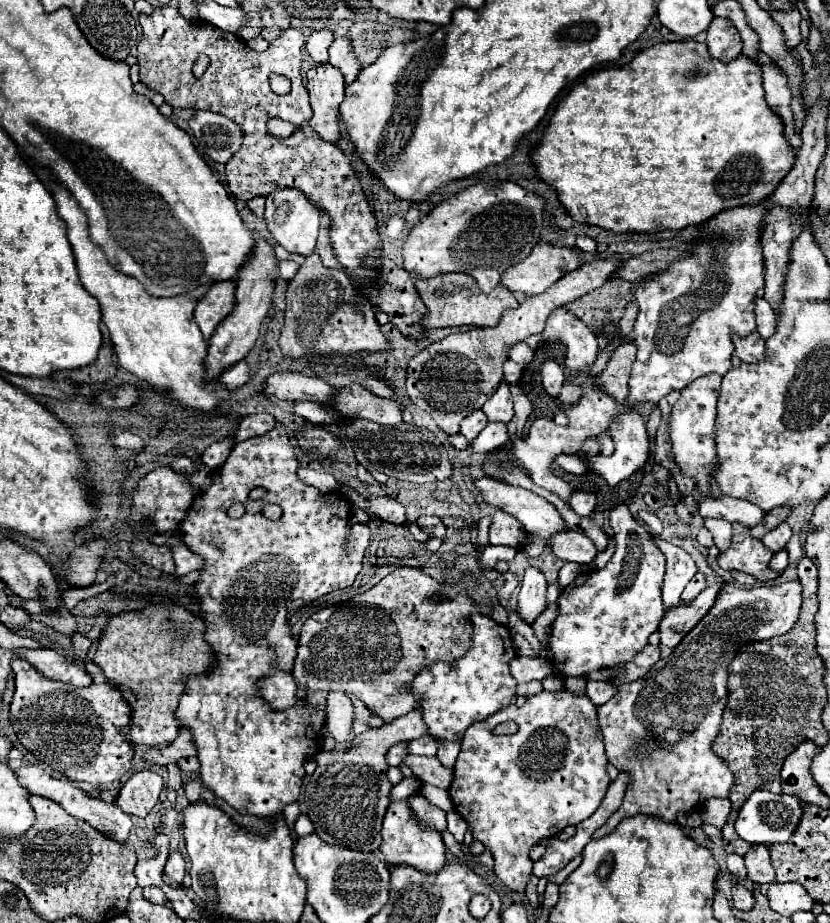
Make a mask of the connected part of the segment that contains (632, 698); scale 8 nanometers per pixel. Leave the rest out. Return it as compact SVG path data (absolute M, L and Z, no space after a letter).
M799 581L751 589L735 587L735 583L723 583L723 591L719 593L715 609L711 609L701 623L697 623L697 627L685 635L685 641L681 641L681 645L669 657L661 657L645 677L619 685L617 693L605 705L597 707L607 759L619 771L629 775L629 785L621 807L593 833L593 839L605 837L607 831L613 831L621 819L631 817L633 813L659 815L665 821L675 821L679 811L693 811L711 797L727 797L733 775L711 751L711 743L719 731L723 709L727 705L727 667L735 657L739 643L771 639L787 633L795 625L801 611L801 591L803 587Z

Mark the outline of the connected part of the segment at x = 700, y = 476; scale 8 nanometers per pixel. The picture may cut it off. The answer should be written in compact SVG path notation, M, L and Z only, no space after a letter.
M715 373L703 375L695 379L689 387L685 387L669 415L671 427L671 445L675 453L675 465L681 469L685 477L693 477L703 495L709 495L709 479L711 467L715 467L715 411L721 391L721 377Z

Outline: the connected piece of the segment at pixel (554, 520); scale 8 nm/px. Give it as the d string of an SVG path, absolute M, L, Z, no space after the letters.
M479 477L473 481L473 485L485 503L513 515L525 527L525 531L555 535L555 531L561 531L565 527L565 521L559 517L557 509L533 491L505 485L489 477Z

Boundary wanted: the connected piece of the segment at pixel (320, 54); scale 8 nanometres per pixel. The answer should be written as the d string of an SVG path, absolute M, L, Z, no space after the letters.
M315 31L307 39L305 49L307 49L309 57L319 65L319 63L327 63L327 49L329 49L331 43L333 43L333 33L331 31Z

